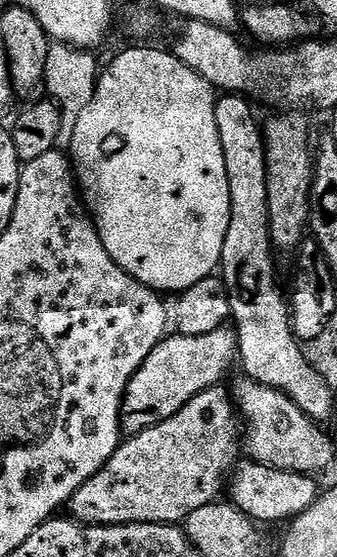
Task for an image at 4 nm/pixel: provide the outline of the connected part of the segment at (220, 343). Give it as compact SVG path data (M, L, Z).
M228 326L214 330L214 334L164 337L130 378L120 407L121 433L137 436L150 426L158 426L158 422L166 422L166 418L174 418L190 398L217 387L237 356L236 333Z

